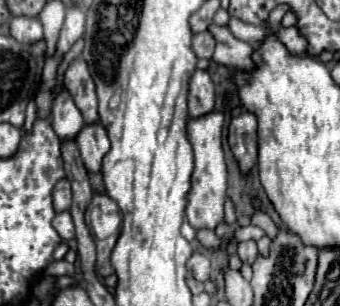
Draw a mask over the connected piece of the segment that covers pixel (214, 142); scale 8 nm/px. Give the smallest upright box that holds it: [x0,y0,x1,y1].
[186,111,226,228]

